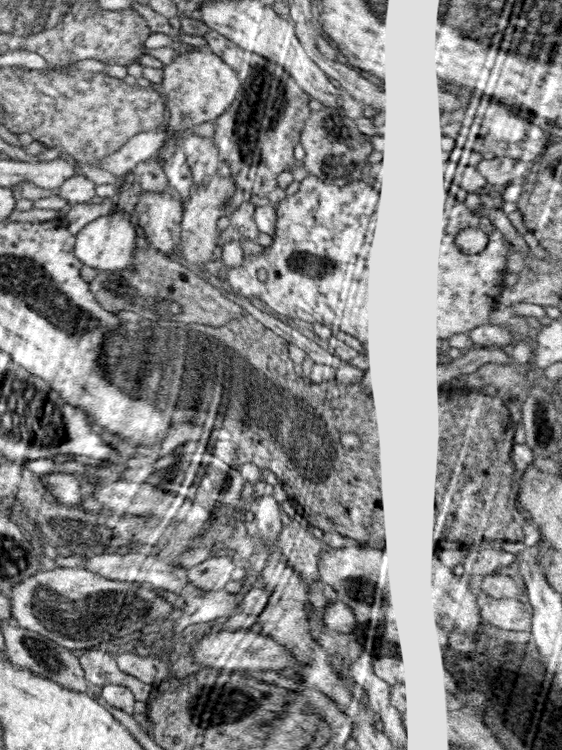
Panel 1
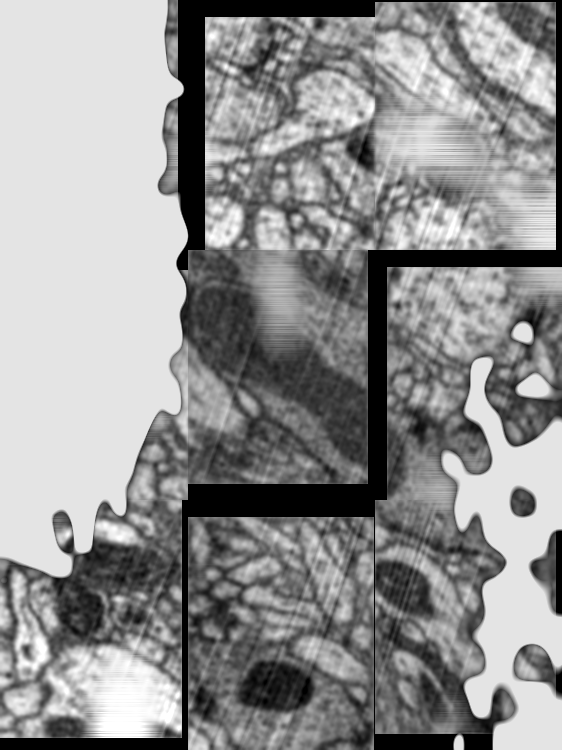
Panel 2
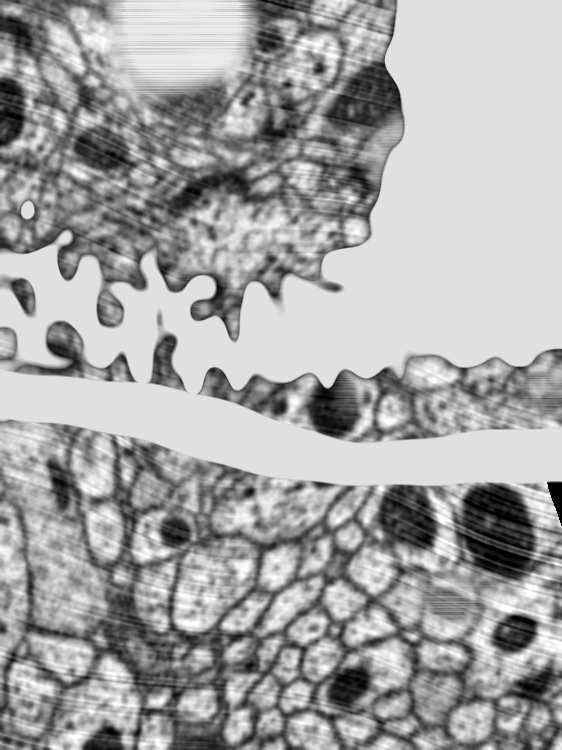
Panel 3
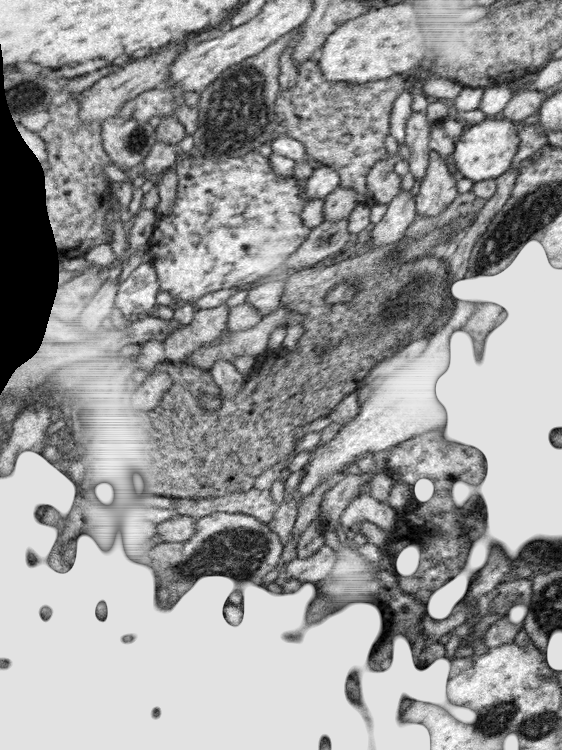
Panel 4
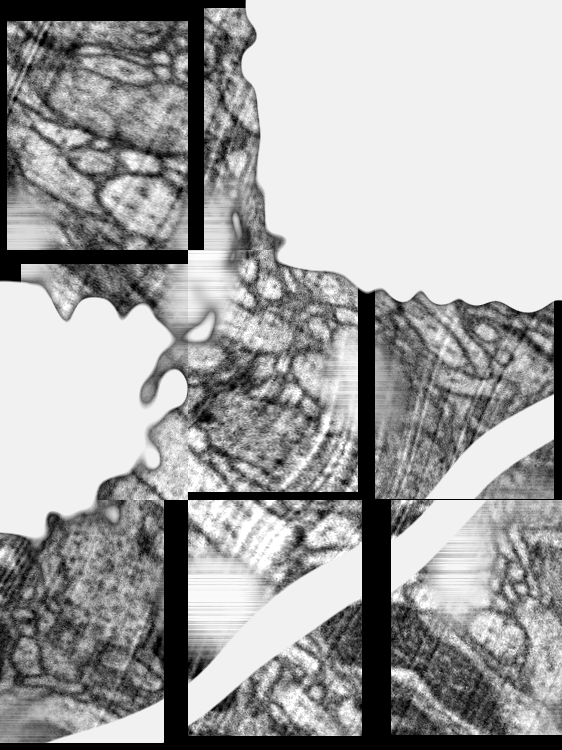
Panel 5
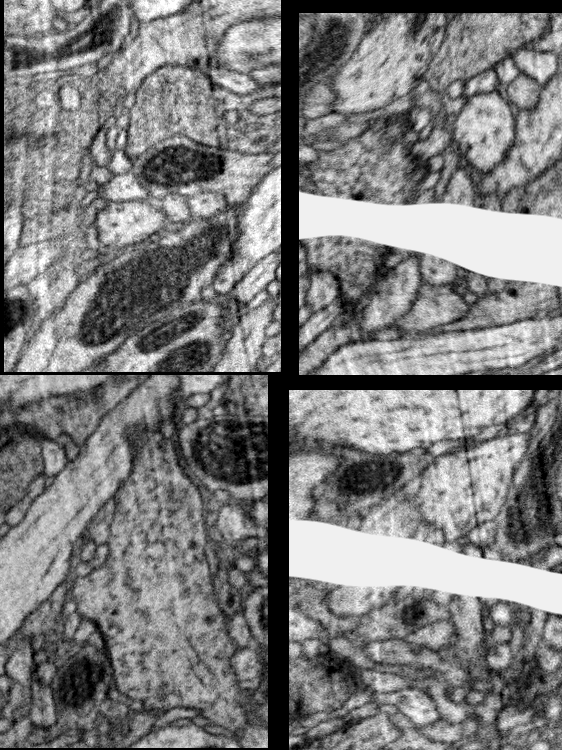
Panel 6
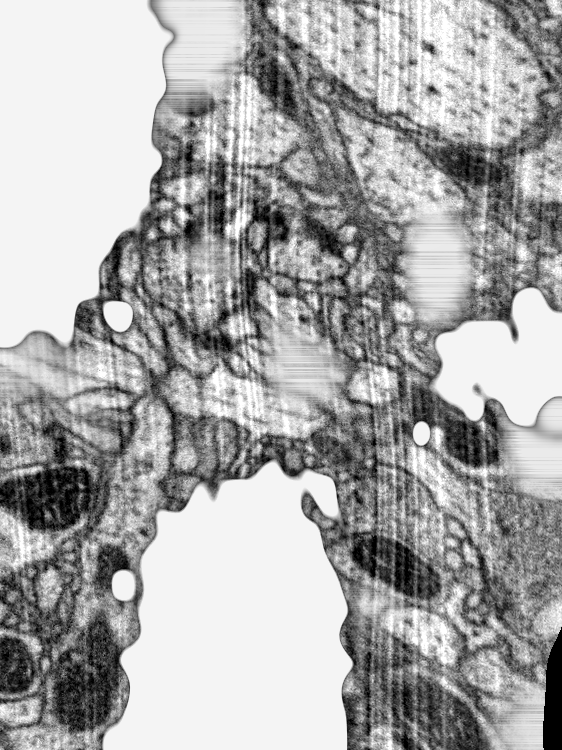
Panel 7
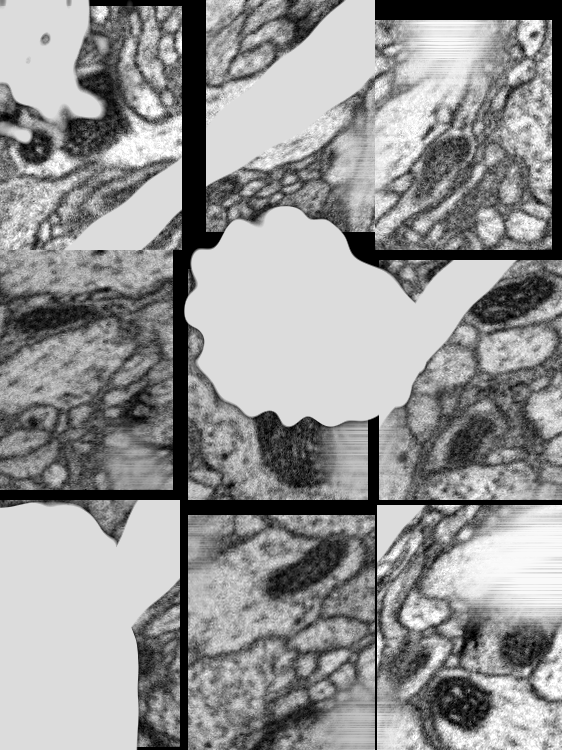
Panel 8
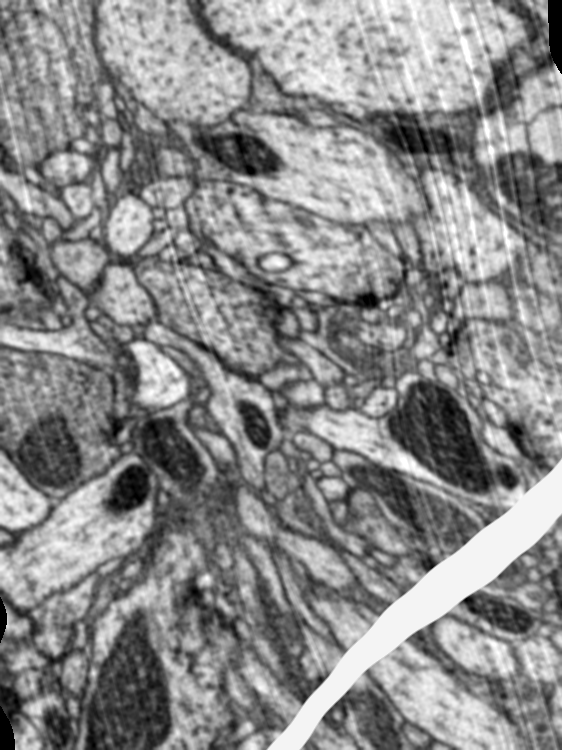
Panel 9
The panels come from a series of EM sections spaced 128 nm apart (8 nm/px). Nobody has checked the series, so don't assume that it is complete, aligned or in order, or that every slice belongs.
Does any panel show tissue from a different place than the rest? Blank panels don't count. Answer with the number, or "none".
3

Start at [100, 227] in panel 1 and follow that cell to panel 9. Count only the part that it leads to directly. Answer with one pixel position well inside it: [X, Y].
[130, 226]

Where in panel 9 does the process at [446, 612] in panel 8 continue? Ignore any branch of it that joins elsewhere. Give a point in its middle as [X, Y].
[162, 383]

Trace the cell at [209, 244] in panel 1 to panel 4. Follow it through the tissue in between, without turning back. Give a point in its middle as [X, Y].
[400, 212]

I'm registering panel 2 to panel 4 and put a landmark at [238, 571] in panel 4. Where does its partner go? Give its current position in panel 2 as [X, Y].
[404, 612]

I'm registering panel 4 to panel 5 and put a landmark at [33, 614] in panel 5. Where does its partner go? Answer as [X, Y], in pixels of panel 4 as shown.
[524, 588]

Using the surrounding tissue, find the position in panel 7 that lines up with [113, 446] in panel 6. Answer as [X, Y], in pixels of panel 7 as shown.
[167, 473]

